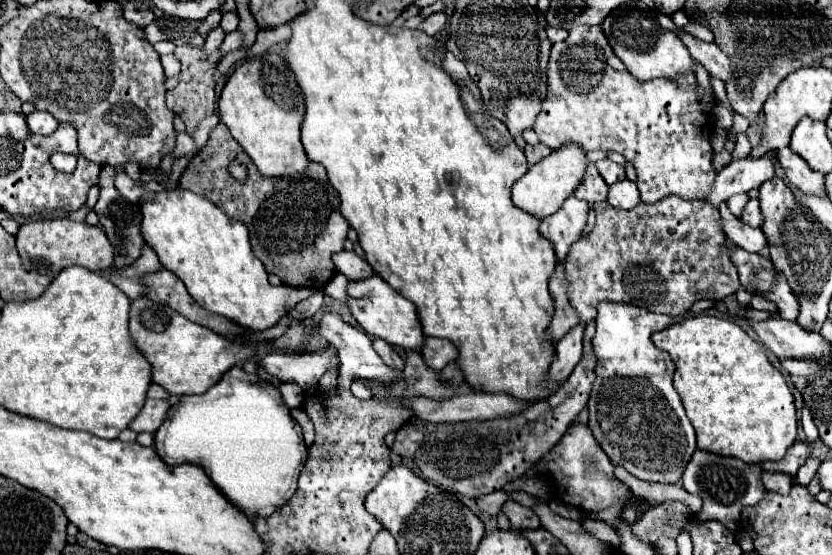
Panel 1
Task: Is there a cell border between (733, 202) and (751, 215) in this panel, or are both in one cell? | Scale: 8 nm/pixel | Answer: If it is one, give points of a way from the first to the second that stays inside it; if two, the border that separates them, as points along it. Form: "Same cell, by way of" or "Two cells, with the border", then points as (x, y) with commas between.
Two cells, with the border (740, 217), (742, 211), (745, 209), (745, 206), (747, 205), (747, 202), (749, 202), (750, 197), (752, 195)

